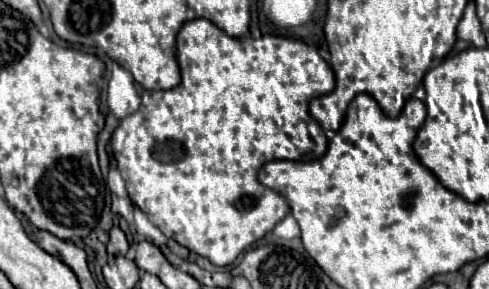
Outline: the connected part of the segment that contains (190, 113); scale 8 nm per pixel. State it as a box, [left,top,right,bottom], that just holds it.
[110,18,334,266]

